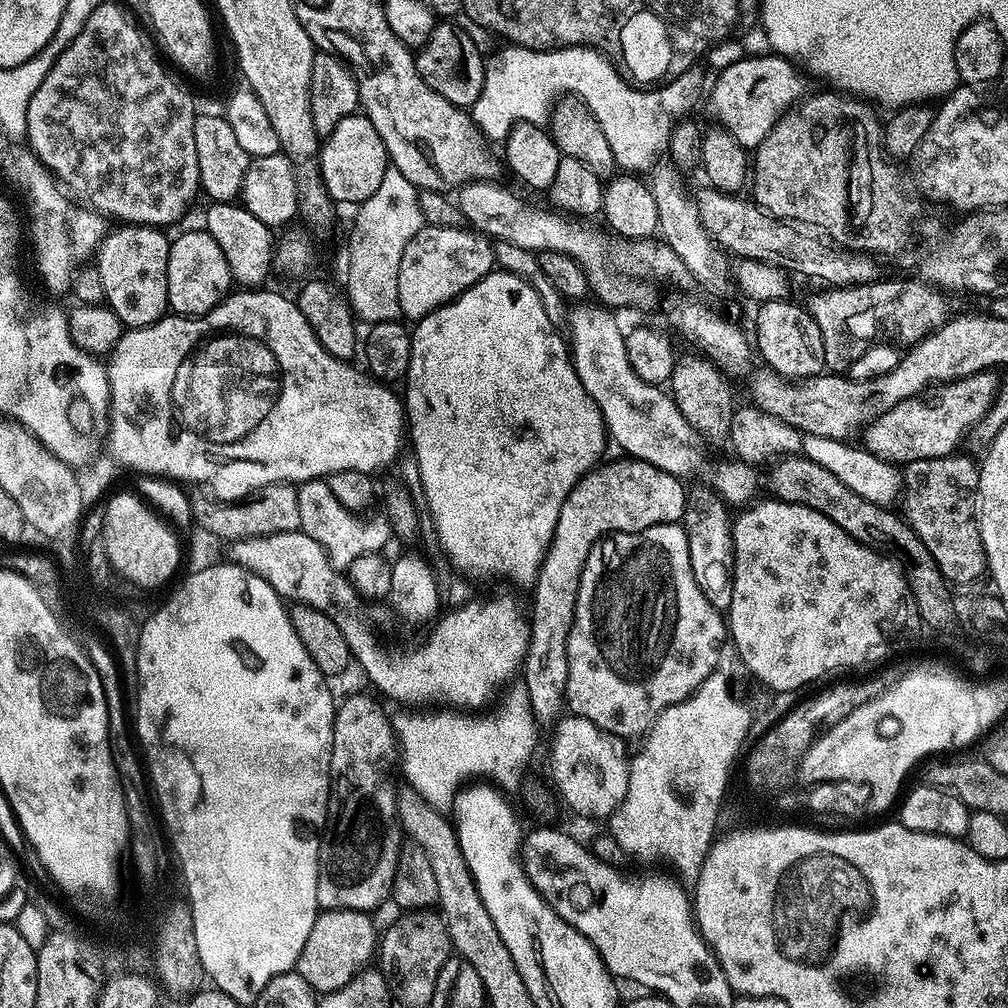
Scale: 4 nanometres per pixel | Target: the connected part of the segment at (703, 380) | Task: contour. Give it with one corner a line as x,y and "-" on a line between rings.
684,355
677,359
670,381
670,395
678,410
682,410
682,418
686,418
686,422
704,444
706,442
724,446
728,444
730,418
734,411
732,388
719,370
712,365
715,363
711,359
703,359
698,356
684,357

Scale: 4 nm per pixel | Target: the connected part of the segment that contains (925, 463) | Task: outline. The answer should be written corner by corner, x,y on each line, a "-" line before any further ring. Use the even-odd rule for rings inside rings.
960,455
922,458
902,468
902,515
926,542
926,550
952,586
978,579
988,566
978,523
980,470
971,455

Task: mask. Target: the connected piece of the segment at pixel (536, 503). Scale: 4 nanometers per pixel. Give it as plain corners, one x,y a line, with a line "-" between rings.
503,270
489,272
456,300
423,316
411,329
411,334
412,353
406,383
403,385
402,403
406,413
406,432
410,440
412,436
410,451
418,458
418,470
422,474
422,500
428,503
428,512
432,515
432,524
440,539
439,551
448,557
449,564
459,575
461,572
472,580
480,580
483,576
501,576
512,584
531,586
535,584
544,555
552,545
554,526
558,526
558,518
562,514
562,502
566,502
577,482
601,463
604,440
606,444
602,414
596,410
590,394
586,394
586,386
582,386
578,378
565,337
563,340
550,318
546,318
546,310
542,310
542,298
538,298
534,286
514,274

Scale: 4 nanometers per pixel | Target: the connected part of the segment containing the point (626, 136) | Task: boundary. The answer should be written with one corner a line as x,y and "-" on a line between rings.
516,45
504,46
504,49
498,51
492,58
491,56
487,59
485,63
484,70
484,82
482,94
479,95
478,102
473,104
470,115
475,123
479,126
480,131
483,132
487,139
491,141
496,140
496,142
503,141
505,137
508,136
508,132
512,126
519,120
526,120
532,123
545,123
554,103
554,99
560,95
571,94
573,96
580,97
583,100
584,105
591,110
594,114
594,118
598,118
598,122
602,126
602,134
606,134
606,142
610,142
610,150
614,150
614,158
616,159
617,165
625,173
628,174
648,174
651,173
652,169
656,167
658,161
667,153
668,143
670,142
670,134
676,129
677,123
689,115
688,112
696,104
696,99
700,96
700,87
704,84
704,72
700,69
700,66
693,66
688,69
687,72
683,72
678,78
669,80
667,82
661,83
659,86
661,88
652,88
649,92
643,92
640,88
635,88
632,84
627,84
622,77
616,73
616,68
611,59
605,56
603,52
596,51
595,48
584,48
584,47
570,47
570,48
554,48
549,52
536,52
532,48
518,47

